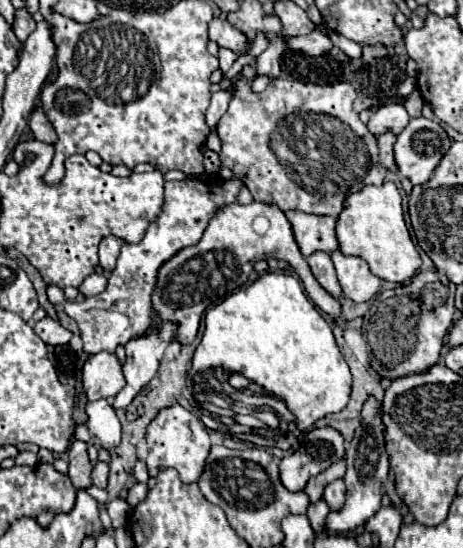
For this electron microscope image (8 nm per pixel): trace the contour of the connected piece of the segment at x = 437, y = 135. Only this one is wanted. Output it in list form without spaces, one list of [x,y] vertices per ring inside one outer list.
[[[426,117],[410,119],[394,143],[396,167],[404,177],[412,181],[412,185],[430,181],[444,155],[446,131]]]

